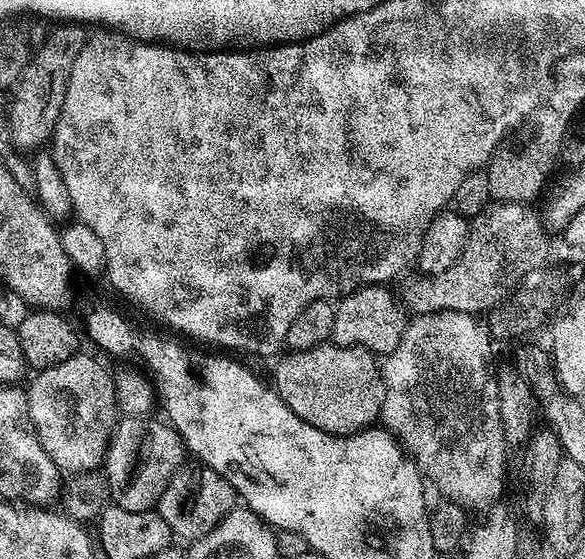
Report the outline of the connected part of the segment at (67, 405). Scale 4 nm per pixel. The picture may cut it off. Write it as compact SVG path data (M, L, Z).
M74 354L51 368L39 370L26 391L30 424L59 472L97 472L103 466L106 446L116 422L114 384L96 360Z

